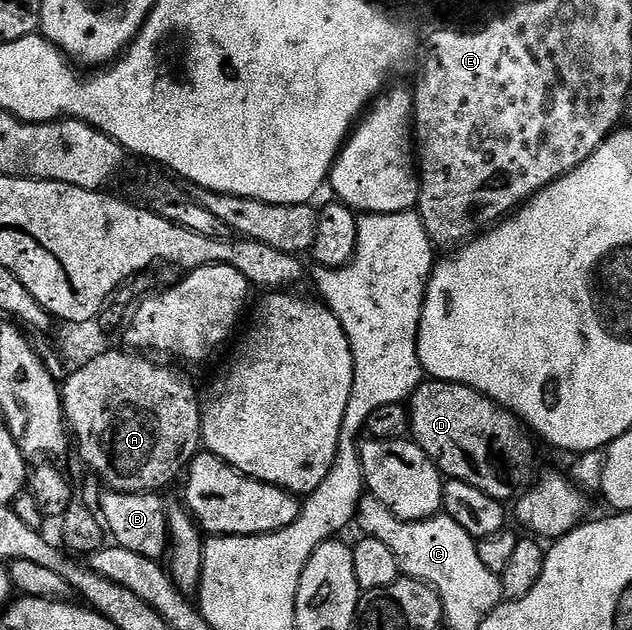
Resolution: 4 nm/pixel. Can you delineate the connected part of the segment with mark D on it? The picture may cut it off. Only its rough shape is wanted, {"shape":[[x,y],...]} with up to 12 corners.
{"shape":[[424,380],[411,441],[501,500],[537,473],[533,435],[491,398]]}

